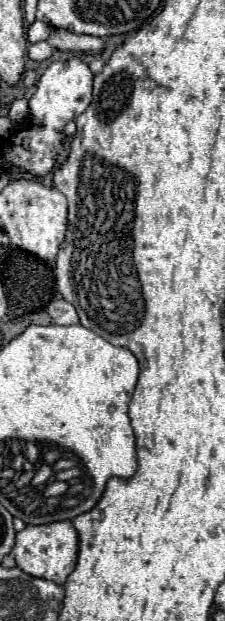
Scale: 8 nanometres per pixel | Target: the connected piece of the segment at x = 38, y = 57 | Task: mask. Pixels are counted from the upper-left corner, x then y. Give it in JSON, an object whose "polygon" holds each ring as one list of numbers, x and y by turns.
{"polygon":[[34,42,34,44,30,44,30,48,28,48,30,60,36,60,36,62,42,62,42,60,50,58,52,52,54,52,54,48,52,48,48,42]]}

